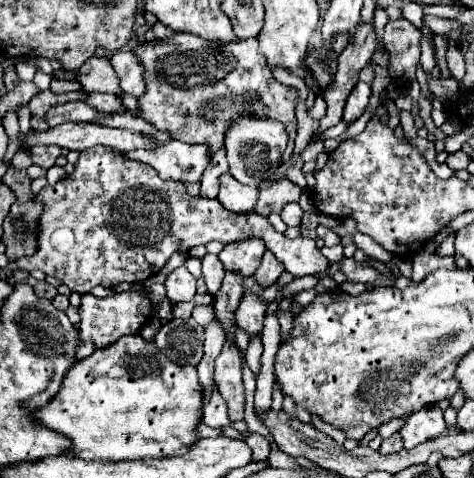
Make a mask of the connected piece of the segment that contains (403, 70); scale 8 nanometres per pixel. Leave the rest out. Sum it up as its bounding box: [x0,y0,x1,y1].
[382,20,420,80]

